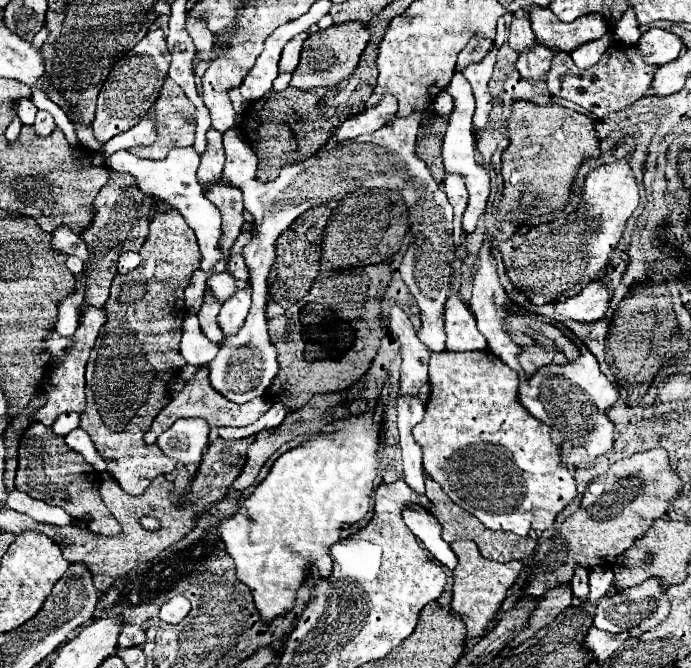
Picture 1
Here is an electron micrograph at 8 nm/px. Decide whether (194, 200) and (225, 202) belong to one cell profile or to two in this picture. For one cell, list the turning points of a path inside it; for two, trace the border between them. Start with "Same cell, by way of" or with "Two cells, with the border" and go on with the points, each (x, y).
Two cells, with the border (202, 185), (204, 196), (220, 210), (223, 232), (220, 248), (227, 255)

